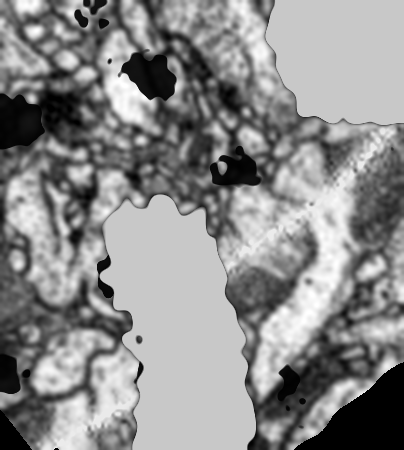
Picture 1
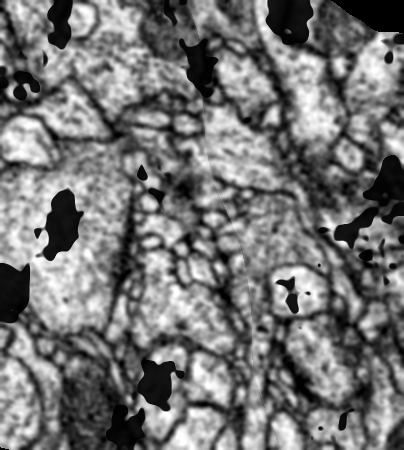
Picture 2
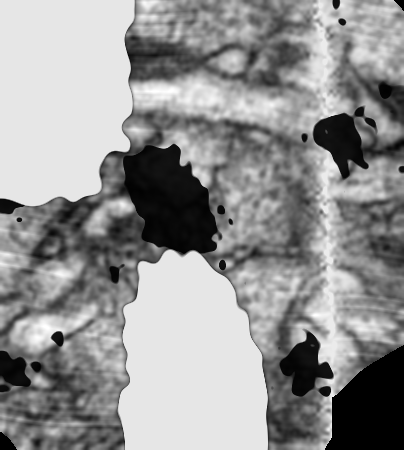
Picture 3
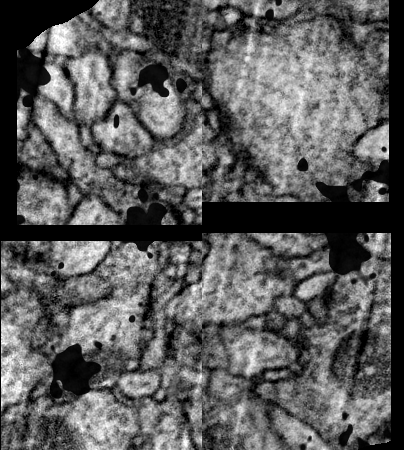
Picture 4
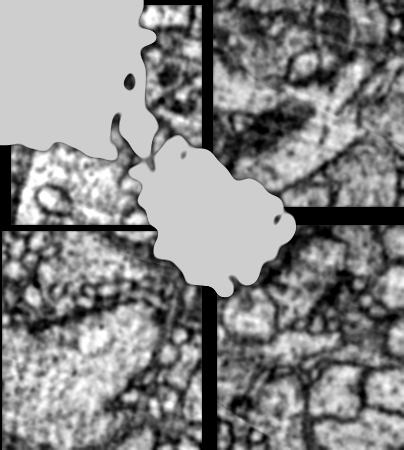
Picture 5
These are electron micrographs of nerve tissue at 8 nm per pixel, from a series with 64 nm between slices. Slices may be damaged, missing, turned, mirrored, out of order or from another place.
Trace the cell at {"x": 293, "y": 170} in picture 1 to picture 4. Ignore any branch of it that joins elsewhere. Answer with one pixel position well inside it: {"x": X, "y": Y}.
{"x": 251, "y": 352}

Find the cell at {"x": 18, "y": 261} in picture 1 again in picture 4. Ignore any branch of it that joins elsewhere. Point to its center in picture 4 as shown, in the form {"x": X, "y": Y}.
{"x": 232, "y": 15}

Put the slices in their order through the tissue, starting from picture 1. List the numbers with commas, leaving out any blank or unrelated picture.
1, 3, 5, 2, 4

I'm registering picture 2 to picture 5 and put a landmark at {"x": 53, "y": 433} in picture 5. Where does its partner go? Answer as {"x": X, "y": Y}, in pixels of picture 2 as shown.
{"x": 10, "y": 215}

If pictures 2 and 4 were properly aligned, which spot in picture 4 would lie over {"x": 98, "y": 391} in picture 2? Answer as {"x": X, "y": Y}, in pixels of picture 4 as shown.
{"x": 191, "y": 43}

